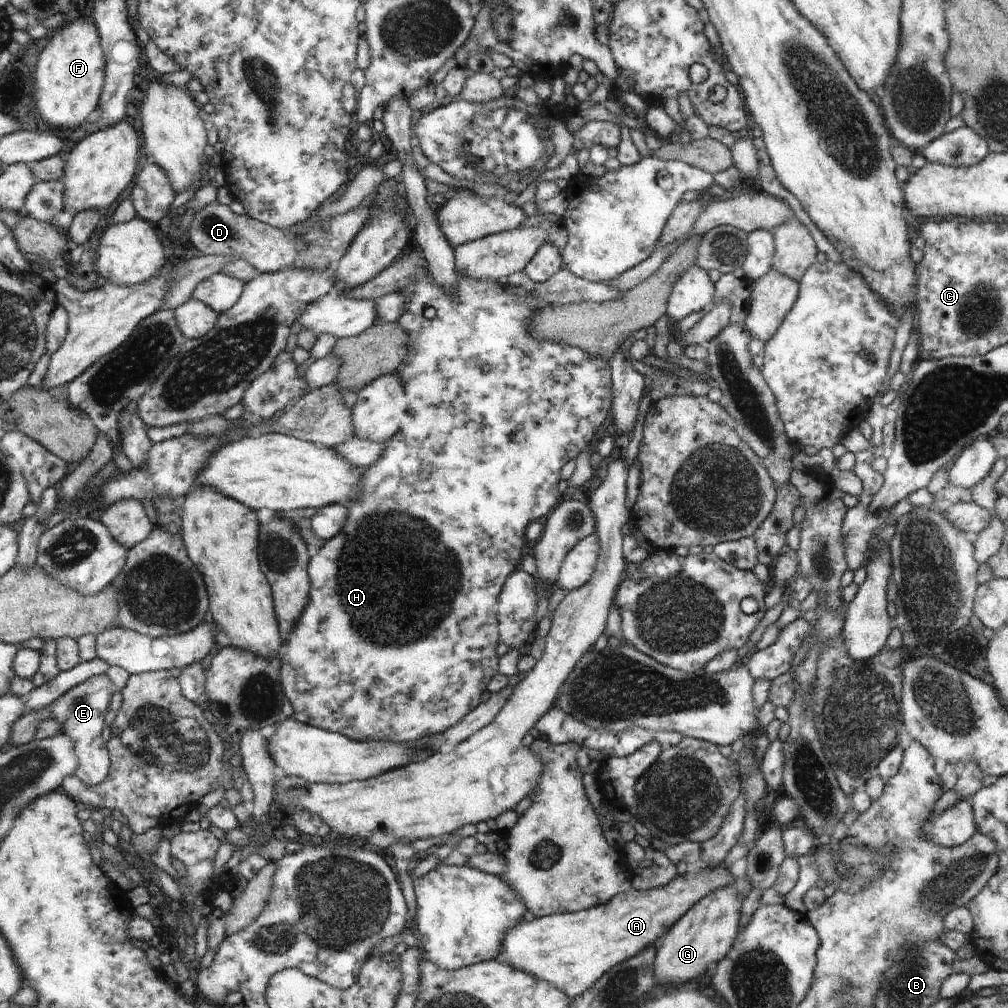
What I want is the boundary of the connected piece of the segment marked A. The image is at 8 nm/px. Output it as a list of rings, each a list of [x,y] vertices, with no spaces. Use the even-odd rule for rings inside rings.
[[[722,864],[715,867],[705,867],[696,873],[677,874],[671,881],[661,887],[650,890],[629,891],[617,894],[607,903],[594,908],[575,913],[558,913],[547,917],[532,917],[522,920],[513,929],[506,933],[502,941],[501,956],[508,961],[511,967],[526,971],[539,979],[557,986],[570,998],[580,996],[587,991],[602,975],[605,975],[612,967],[631,959],[641,950],[650,945],[656,945],[668,929],[678,922],[699,900],[715,890],[734,885],[736,877]]]

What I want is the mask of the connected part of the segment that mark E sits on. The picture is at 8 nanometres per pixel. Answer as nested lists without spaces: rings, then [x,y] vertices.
[[[102,673],[78,683],[50,705],[51,718],[56,719],[61,732],[69,734],[74,741],[75,753],[79,758],[75,775],[87,785],[97,785],[102,782],[111,765],[107,743],[102,739],[101,732],[105,726],[104,715],[109,710],[114,688],[113,680],[106,673]]]

